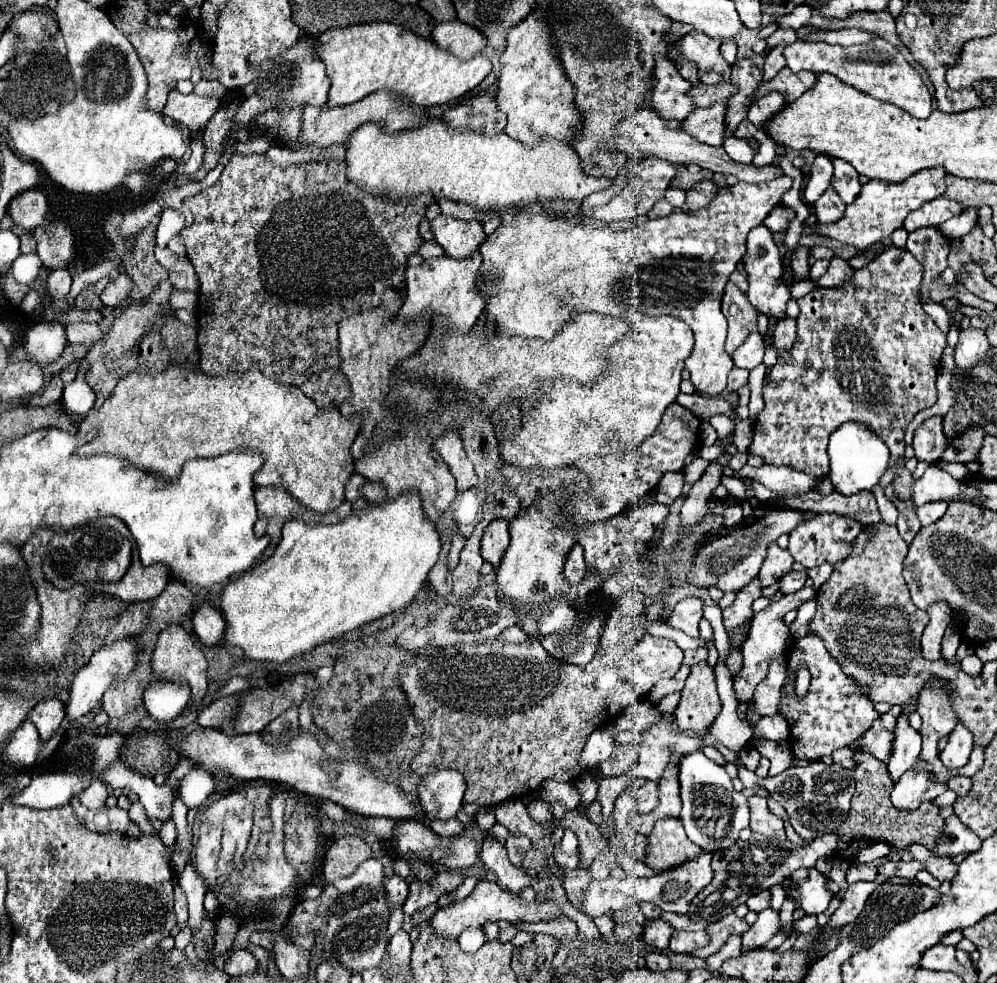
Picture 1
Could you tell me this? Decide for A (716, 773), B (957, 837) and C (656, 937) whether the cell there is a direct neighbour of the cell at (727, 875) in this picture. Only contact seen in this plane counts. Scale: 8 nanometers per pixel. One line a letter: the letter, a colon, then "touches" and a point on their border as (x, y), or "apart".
A: touches (727, 848)
B: apart
C: touches (668, 922)

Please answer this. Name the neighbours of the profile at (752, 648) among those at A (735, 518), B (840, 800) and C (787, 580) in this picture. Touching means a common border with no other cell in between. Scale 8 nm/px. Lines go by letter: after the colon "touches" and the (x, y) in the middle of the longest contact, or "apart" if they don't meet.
A: apart
B: apart
C: touches (794, 591)

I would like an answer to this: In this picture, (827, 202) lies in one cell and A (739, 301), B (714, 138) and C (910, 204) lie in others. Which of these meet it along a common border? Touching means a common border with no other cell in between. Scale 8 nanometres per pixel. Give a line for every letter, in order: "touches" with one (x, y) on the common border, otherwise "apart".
A: apart
B: apart
C: touches (839, 218)

